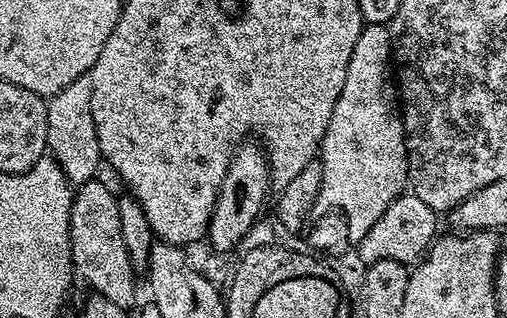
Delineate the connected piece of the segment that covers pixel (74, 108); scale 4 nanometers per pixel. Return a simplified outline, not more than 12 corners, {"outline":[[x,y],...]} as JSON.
{"outline":[[92,81],[49,96],[46,145],[71,185],[95,178],[103,157]]}

